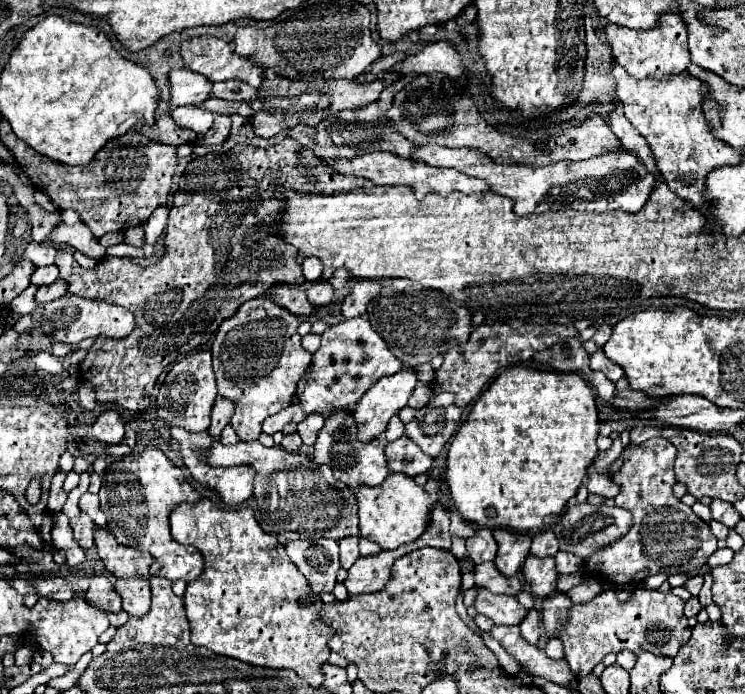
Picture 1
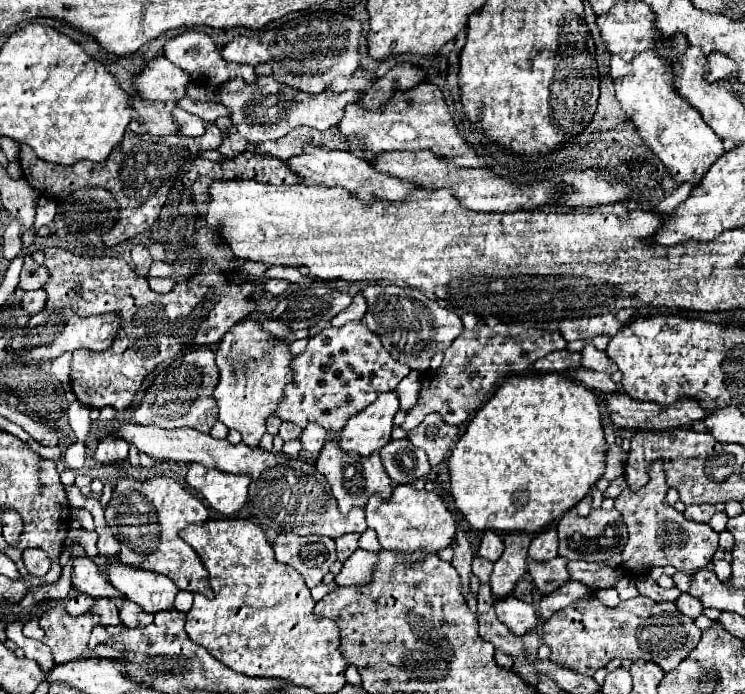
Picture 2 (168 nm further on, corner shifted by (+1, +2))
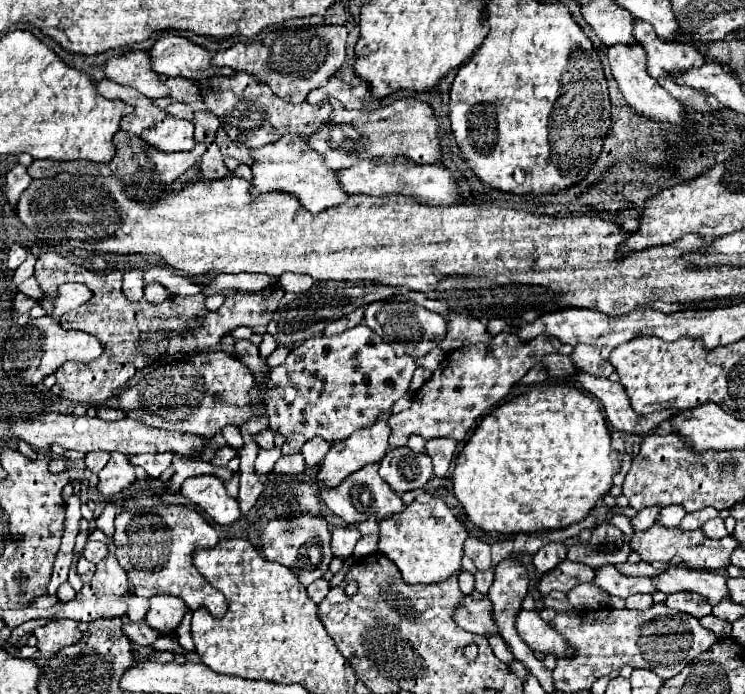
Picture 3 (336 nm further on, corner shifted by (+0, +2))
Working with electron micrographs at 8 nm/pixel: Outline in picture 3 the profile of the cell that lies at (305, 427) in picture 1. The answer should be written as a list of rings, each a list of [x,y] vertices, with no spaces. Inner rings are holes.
[[[315,437],[315,439],[311,439],[311,441],[307,441],[307,443],[303,445],[301,455],[305,457],[307,465],[319,465],[319,463],[323,461],[323,457],[327,455],[329,447],[331,447],[331,445],[329,445],[325,439]]]

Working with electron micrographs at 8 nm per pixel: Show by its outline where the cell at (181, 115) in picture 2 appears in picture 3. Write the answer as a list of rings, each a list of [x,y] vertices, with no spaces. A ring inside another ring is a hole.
[[[165,117],[157,127],[143,129],[139,135],[147,145],[163,151],[163,153],[175,153],[175,151],[189,151],[195,147],[193,141],[193,123],[185,119]]]

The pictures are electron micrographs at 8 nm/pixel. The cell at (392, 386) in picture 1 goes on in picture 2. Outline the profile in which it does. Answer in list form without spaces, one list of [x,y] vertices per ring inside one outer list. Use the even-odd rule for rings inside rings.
[[[396,391],[378,395],[378,399],[370,403],[370,407],[348,419],[346,427],[340,431],[340,447],[344,451],[356,451],[360,455],[380,451],[380,447],[390,441],[394,415],[398,413],[398,409],[400,401]]]

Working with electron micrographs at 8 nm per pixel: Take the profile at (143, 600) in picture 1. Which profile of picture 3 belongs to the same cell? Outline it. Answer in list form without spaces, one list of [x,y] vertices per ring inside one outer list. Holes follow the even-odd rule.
[[[125,621],[123,633],[125,633],[125,637],[127,637],[131,643],[147,645],[147,647],[151,647],[151,645],[157,641],[157,637],[159,637],[159,633],[157,633],[155,629],[151,629],[151,627],[147,627],[145,621],[139,621],[139,623]]]

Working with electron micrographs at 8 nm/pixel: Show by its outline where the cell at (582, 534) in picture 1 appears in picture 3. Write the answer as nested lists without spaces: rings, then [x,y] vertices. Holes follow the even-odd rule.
[[[601,521],[593,529],[593,537],[587,545],[575,543],[569,549],[567,559],[575,563],[583,563],[587,567],[599,569],[603,565],[619,565],[625,563],[631,555],[631,547],[627,543],[627,535],[613,527],[609,521]]]

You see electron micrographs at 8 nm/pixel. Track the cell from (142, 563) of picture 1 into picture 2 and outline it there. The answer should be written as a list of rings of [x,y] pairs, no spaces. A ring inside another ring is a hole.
[[[120,557],[106,559],[106,577],[114,589],[150,613],[170,609],[178,593],[178,587],[164,575],[130,567],[122,563]]]

